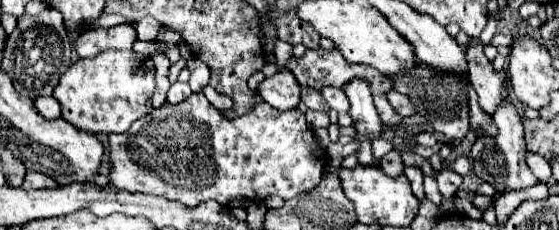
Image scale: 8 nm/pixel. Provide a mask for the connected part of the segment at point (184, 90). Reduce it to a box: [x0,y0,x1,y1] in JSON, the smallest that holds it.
[167,82,191,104]

